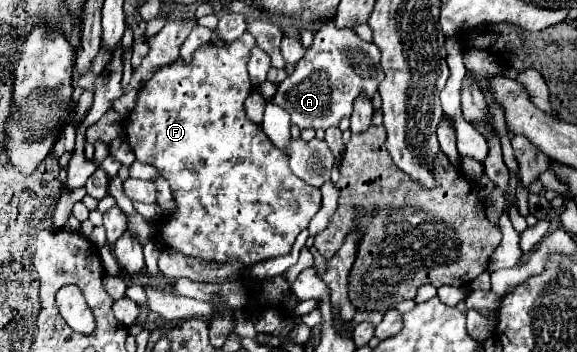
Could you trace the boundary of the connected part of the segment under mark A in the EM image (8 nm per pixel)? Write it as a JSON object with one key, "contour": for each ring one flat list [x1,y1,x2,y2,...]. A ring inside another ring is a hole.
{"contour":[[335,20,323,22,313,34,313,42,305,56,295,64,291,76,287,76,273,96,273,104,285,108,291,114,291,122,299,128,329,128,339,126,343,116,351,116,353,100,359,94,371,94,383,80,383,68,379,66,379,48,373,42,361,40,353,30,339,28]]}

